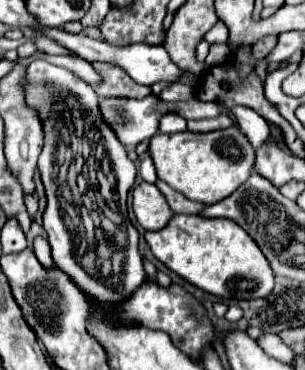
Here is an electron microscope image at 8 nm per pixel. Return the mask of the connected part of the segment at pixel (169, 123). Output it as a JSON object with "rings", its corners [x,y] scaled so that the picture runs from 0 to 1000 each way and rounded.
{"rings":[[[544,305],[525,322],[525,359],[584,359],[610,354],[610,322],[590,316],[584,305]]]}

